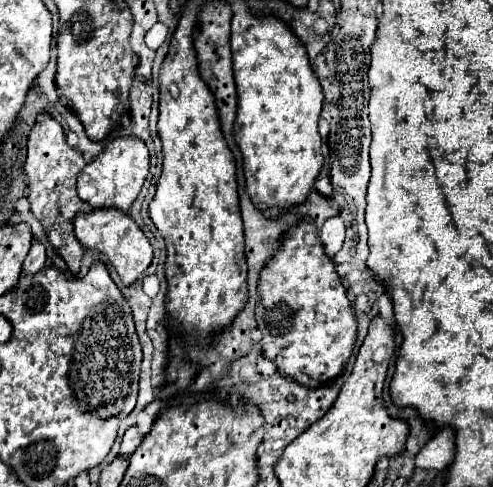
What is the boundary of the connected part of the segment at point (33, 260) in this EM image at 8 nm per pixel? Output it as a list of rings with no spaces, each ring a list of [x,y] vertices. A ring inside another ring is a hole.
[[[33,241],[25,261],[23,261],[23,273],[25,275],[35,275],[45,267],[45,247],[39,241]]]

